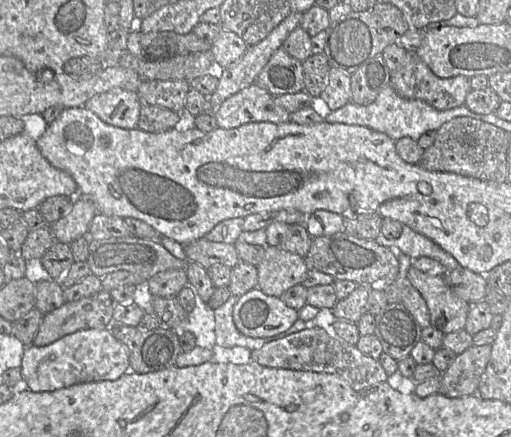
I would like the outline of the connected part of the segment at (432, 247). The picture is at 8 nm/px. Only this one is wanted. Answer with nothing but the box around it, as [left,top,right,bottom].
[375,225,459,271]

